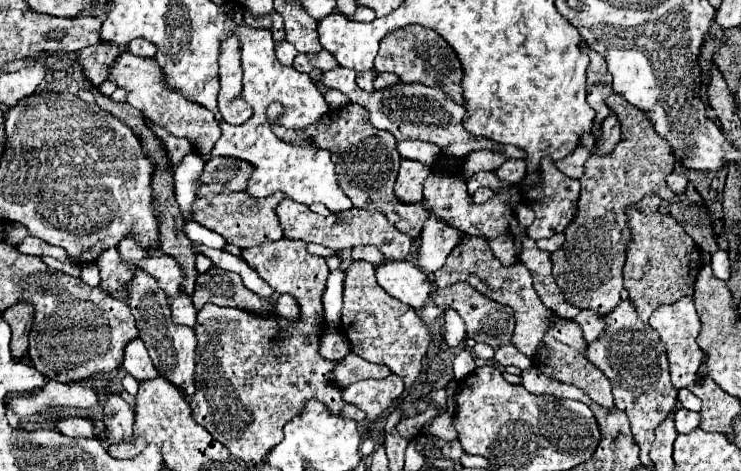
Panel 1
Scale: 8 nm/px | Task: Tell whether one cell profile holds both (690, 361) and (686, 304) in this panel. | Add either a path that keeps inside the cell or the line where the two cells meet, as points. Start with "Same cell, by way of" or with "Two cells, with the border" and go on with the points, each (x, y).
Same cell, by way of (681, 359)

